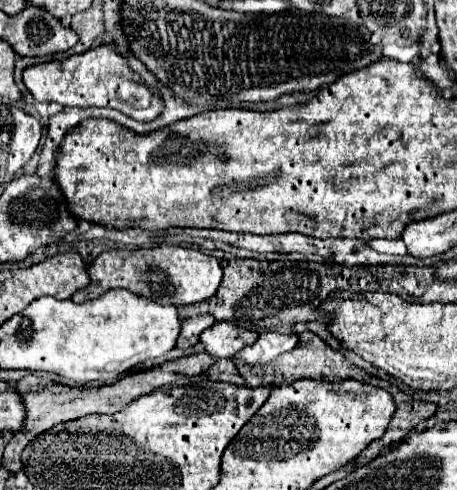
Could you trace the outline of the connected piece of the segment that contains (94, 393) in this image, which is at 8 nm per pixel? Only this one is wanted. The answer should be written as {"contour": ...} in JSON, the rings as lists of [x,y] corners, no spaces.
{"contour":[[[195,353],[195,355],[187,355],[187,357],[179,357],[175,361],[167,361],[163,365],[151,367],[151,369],[143,369],[137,373],[131,373],[123,379],[119,379],[113,385],[103,385],[103,387],[69,387],[69,385],[61,385],[37,375],[27,375],[17,383],[17,391],[21,391],[25,407],[27,407],[27,427],[23,427],[23,431],[17,431],[11,439],[11,443],[5,447],[5,455],[1,465],[9,471],[9,473],[17,473],[21,469],[21,451],[23,447],[35,439],[39,433],[59,425],[59,423],[67,423],[91,413],[117,413],[119,409],[123,409],[127,403],[135,401],[139,395],[143,393],[151,393],[163,385],[169,385],[181,377],[193,377],[193,375],[201,375],[205,373],[211,365],[213,365],[213,357],[209,353]]]}

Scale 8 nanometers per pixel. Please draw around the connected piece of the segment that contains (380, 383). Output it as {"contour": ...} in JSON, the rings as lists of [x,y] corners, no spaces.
{"contour":[[[365,377],[365,381],[371,383],[371,385],[377,385],[377,387],[387,389],[387,391],[393,395],[395,403],[397,403],[397,399],[399,399],[399,403],[397,403],[397,413],[393,415],[393,419],[391,419],[391,423],[389,423],[387,435],[383,435],[383,439],[379,439],[379,443],[373,443],[367,451],[363,451],[361,459],[357,459],[361,465],[365,465],[367,461],[371,461],[383,447],[387,447],[387,445],[391,445],[391,443],[399,443],[399,441],[407,435],[407,431],[411,431],[421,419],[427,419],[427,417],[435,415],[435,411],[439,409],[437,403],[417,401],[417,399],[413,399],[411,395],[407,395],[407,393],[403,393],[403,391],[397,391],[397,385],[389,383],[387,379]]]}

